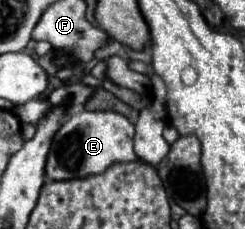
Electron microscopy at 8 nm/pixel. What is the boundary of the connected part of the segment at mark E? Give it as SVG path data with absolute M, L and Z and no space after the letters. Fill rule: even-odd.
M81 111L65 117L67 121L59 127L53 137L47 163L45 177L53 181L63 181L71 177L87 177L95 173L103 173L107 165L115 161L137 161L133 151L133 125L115 111Z

